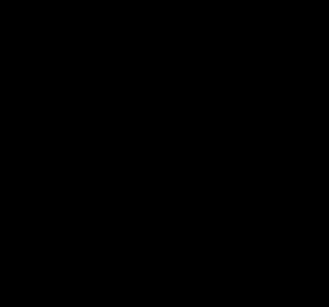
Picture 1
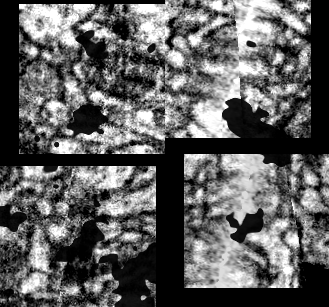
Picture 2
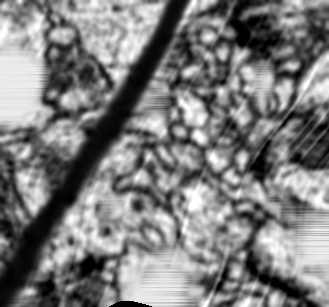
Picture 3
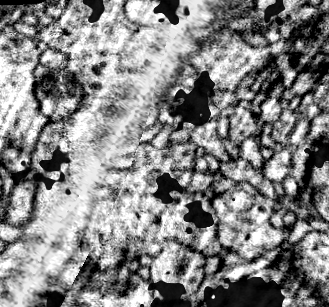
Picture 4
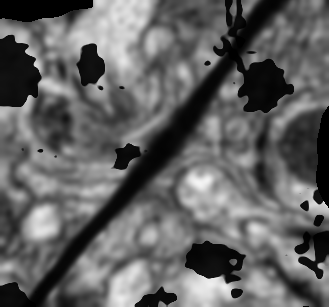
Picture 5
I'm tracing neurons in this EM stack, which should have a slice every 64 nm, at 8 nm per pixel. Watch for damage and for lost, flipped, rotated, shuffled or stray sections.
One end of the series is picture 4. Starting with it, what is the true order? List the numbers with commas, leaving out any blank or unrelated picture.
4, 3, 5, 2

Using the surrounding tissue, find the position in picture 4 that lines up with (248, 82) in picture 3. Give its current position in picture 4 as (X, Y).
(293, 94)

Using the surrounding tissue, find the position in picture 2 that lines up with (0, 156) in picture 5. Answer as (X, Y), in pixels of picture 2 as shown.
(34, 94)

